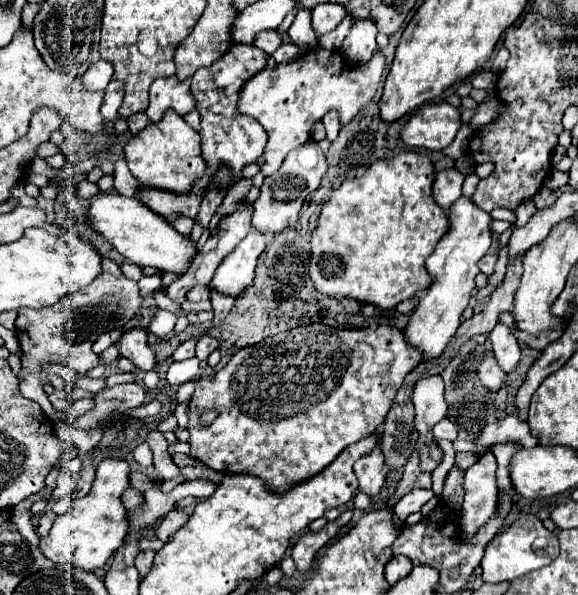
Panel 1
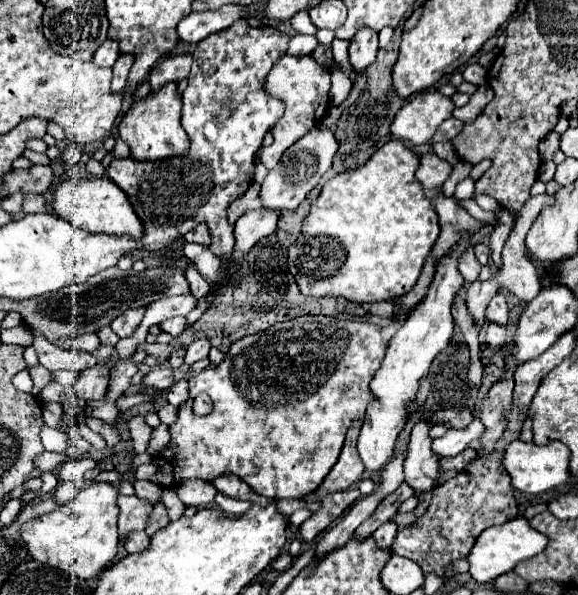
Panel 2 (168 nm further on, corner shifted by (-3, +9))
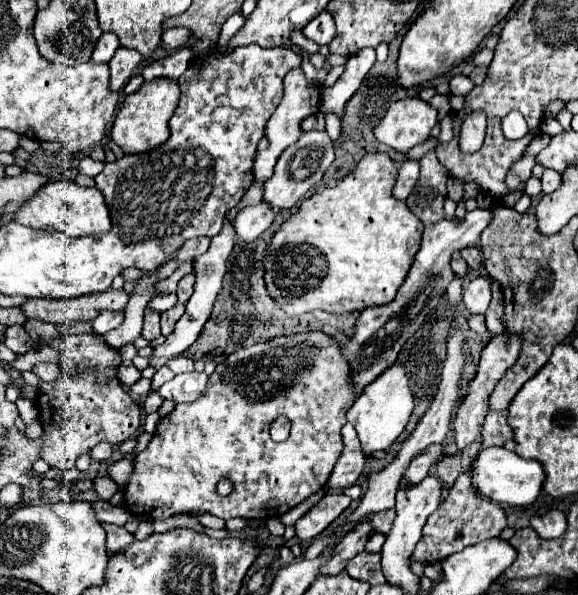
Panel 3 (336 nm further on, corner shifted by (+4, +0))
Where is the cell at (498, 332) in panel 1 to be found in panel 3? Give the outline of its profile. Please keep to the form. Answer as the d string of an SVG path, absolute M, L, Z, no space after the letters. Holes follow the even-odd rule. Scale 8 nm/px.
M477 276L463 290L463 302L471 314L485 314L491 302L491 278Z

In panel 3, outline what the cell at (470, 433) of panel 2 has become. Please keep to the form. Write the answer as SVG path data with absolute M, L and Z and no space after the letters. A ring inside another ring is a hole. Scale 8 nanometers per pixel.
M435 444L435 446L429 446L427 450L423 450L417 458L413 458L411 464L407 466L407 470L403 472L403 478L401 478L399 486L415 486L415 484L419 484L429 474L429 468L439 458L443 458L441 450L443 450L443 446Z

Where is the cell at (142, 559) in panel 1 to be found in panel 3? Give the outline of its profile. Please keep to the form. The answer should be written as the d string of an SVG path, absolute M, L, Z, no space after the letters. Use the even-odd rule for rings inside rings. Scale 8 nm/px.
M101 524L101 526L107 532L107 550L109 552L119 552L123 546L131 544L133 534L129 534L125 528L111 526L111 524Z

